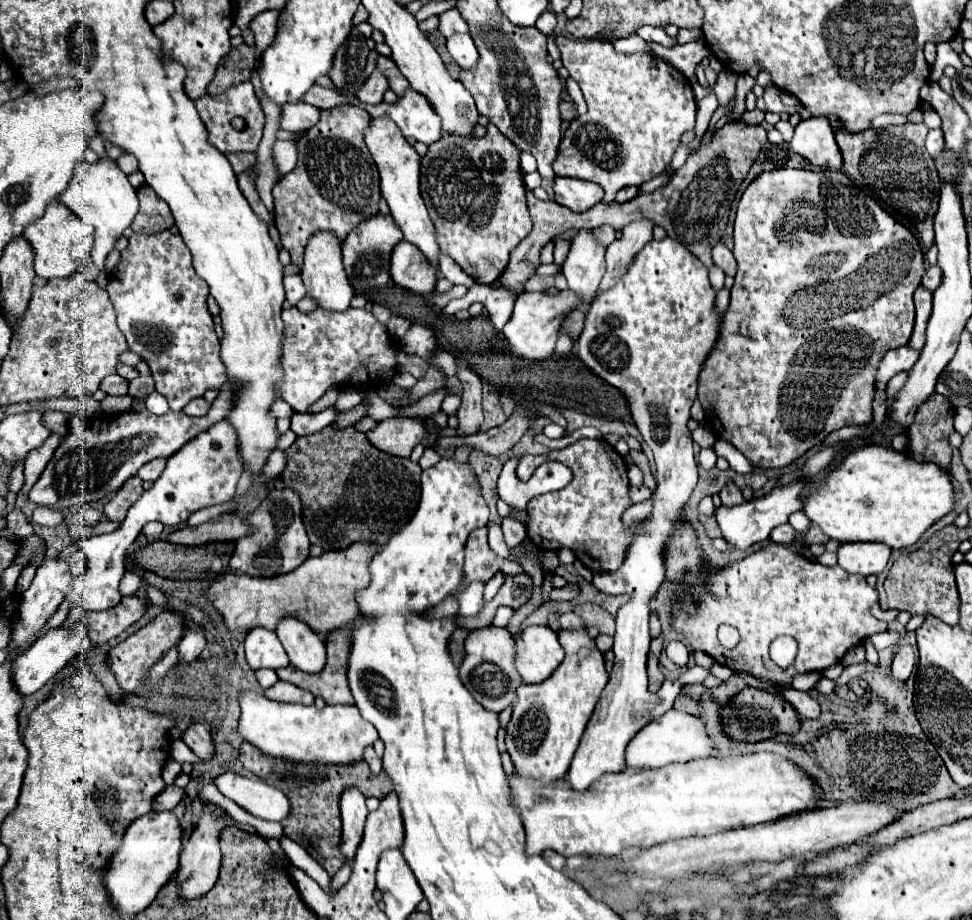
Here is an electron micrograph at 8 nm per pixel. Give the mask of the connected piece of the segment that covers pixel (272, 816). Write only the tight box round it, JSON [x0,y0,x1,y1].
[213,771,289,821]

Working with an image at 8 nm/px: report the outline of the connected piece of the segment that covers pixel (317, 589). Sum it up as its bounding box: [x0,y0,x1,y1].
[205,543,379,633]

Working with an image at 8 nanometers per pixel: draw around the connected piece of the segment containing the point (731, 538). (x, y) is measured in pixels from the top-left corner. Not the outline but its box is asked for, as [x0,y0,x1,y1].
[715,481,805,551]

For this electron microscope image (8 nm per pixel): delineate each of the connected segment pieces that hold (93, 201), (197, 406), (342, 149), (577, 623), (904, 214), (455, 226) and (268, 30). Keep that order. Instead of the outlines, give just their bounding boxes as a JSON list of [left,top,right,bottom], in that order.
[[61,159,139,271],[183,397,209,417],[273,105,379,271],[561,613,585,629],[835,123,941,249],[421,123,533,285],[251,9,279,55]]

